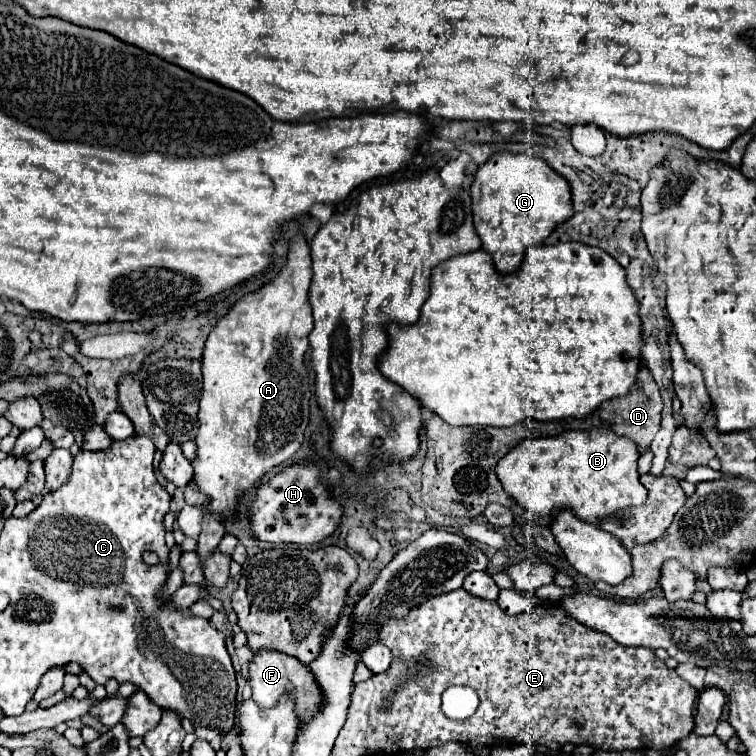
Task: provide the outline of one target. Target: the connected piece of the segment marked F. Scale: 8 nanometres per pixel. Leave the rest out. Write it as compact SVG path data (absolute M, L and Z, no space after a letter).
M262 650L258 654L254 654L252 662L250 662L250 686L252 686L252 700L262 706L262 708L270 708L276 706L280 702L280 698L286 694L292 702L294 702L294 712L298 718L298 724L304 726L306 720L314 718L314 714L318 714L318 710L322 710L324 706L324 694L312 674L312 670L308 670L308 666L304 666L300 660L288 656L288 654L278 654L278 652L270 652L270 650Z

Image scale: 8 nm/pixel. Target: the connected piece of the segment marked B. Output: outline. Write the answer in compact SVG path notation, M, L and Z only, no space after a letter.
M604 428L570 430L552 438L524 440L514 450L510 450L502 458L502 462L498 462L496 474L506 494L533 515L554 518L560 510L572 510L574 514L578 514L580 520L596 526L610 514L622 510L624 506L642 506L642 502L646 502L648 490L642 486L640 474L636 470L638 458L640 454L638 454L636 444L626 436L614 434L612 430L604 430Z

